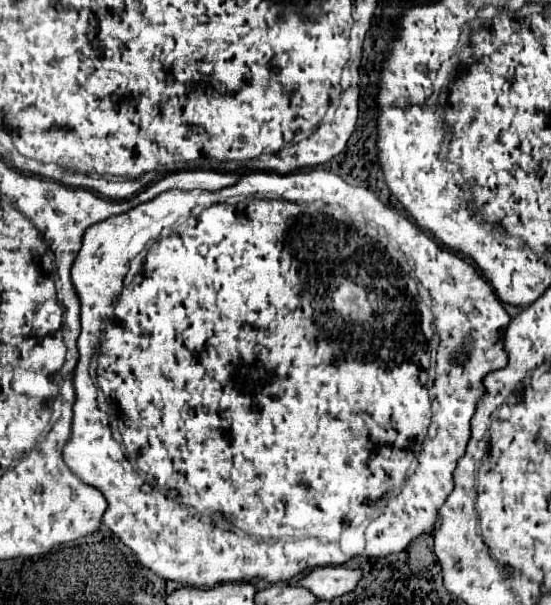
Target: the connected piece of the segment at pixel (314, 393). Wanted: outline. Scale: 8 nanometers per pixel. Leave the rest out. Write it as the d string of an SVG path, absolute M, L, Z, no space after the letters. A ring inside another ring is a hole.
M325 164L316 165L310 169L298 169L287 174L276 173L276 171L254 171L245 174L236 185L216 193L166 191L156 199L142 203L132 211L126 211L124 215L96 223L84 233L82 249L72 267L72 283L82 303L82 335L78 339L80 359L74 371L74 389L76 389L74 421L72 421L72 435L64 447L64 461L84 483L94 485L108 499L104 525L110 527L110 531L116 533L120 541L138 555L140 563L150 567L156 575L164 579L172 579L190 587L216 587L228 581L232 583L250 581L254 577L276 583L276 581L292 579L294 575L300 575L308 567L312 569L312 567L324 567L324 565L342 565L355 556L386 557L390 553L404 551L418 535L432 531L432 527L436 525L438 507L452 493L452 487L454 487L452 473L456 469L458 459L464 455L470 439L470 419L476 411L478 399L484 393L482 379L490 371L504 367L508 361L508 357L504 355L504 331L510 323L510 315L494 295L494 289L490 287L490 283L484 281L476 273L476 269L470 263L466 263L460 255L452 253L450 249L446 251L440 243L436 245L434 239L430 239L416 223L412 223L408 217L399 213L399 209L389 205L389 202L384 203L376 193L368 189L348 185L338 175L325 170ZM268 191L274 191L284 201L274 199L266 203L264 199L260 199L260 195ZM352 211L356 213L362 211L362 217L358 217ZM358 245L360 245L360 251L356 251L356 257L344 259L346 249L358 247ZM144 249L148 249L148 257L142 273L138 275L140 283L130 283L128 297L124 297L120 293L120 283L124 283L124 277L130 269L130 261ZM420 285L430 293L430 299L432 299L430 309L432 309L434 325L438 325L436 327L438 337L442 335L440 327L444 327L444 331L448 333L448 347L444 347L444 339L438 343L432 397L430 397L430 383L428 383L430 379L426 375L430 367L426 363L426 357L430 359L430 351L428 351L428 343L422 341L424 337L422 315L428 305L420 305ZM116 295L120 295L118 305L114 309L112 323L104 327L104 335L102 335L104 341L100 343L100 327L102 327L102 321L108 319L108 315L112 315L112 303L116 303ZM96 347L98 347L98 391L89 372L92 358L96 355ZM98 395L104 397L104 411L100 411L98 407ZM112 429L118 431L120 443L112 437ZM134 467L148 481L144 481L134 471ZM184 503L192 507L192 515L188 513L188 507Z

